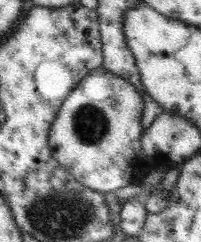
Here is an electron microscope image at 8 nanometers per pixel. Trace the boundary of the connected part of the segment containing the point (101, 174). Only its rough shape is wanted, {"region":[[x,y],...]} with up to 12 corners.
{"region":[[109,80],[109,102],[77,88],[48,139],[79,184],[106,193],[151,172],[143,94]]}

